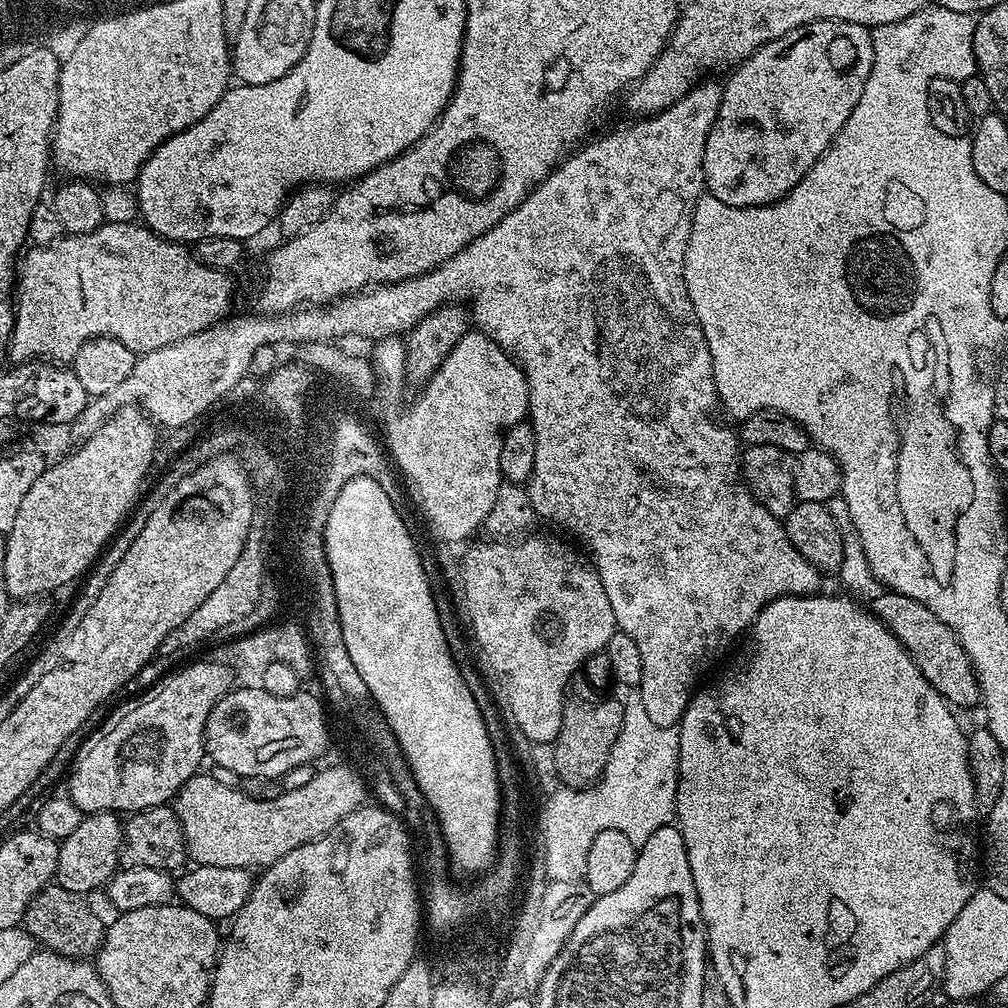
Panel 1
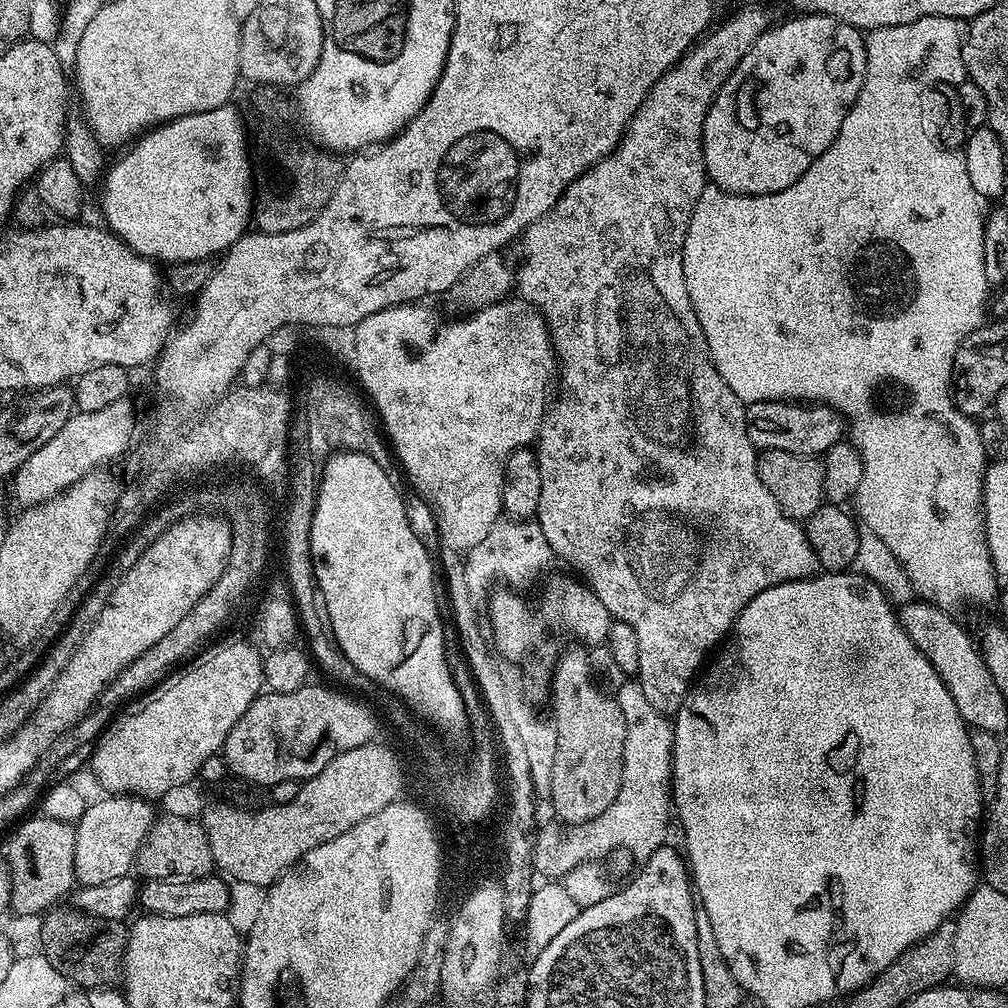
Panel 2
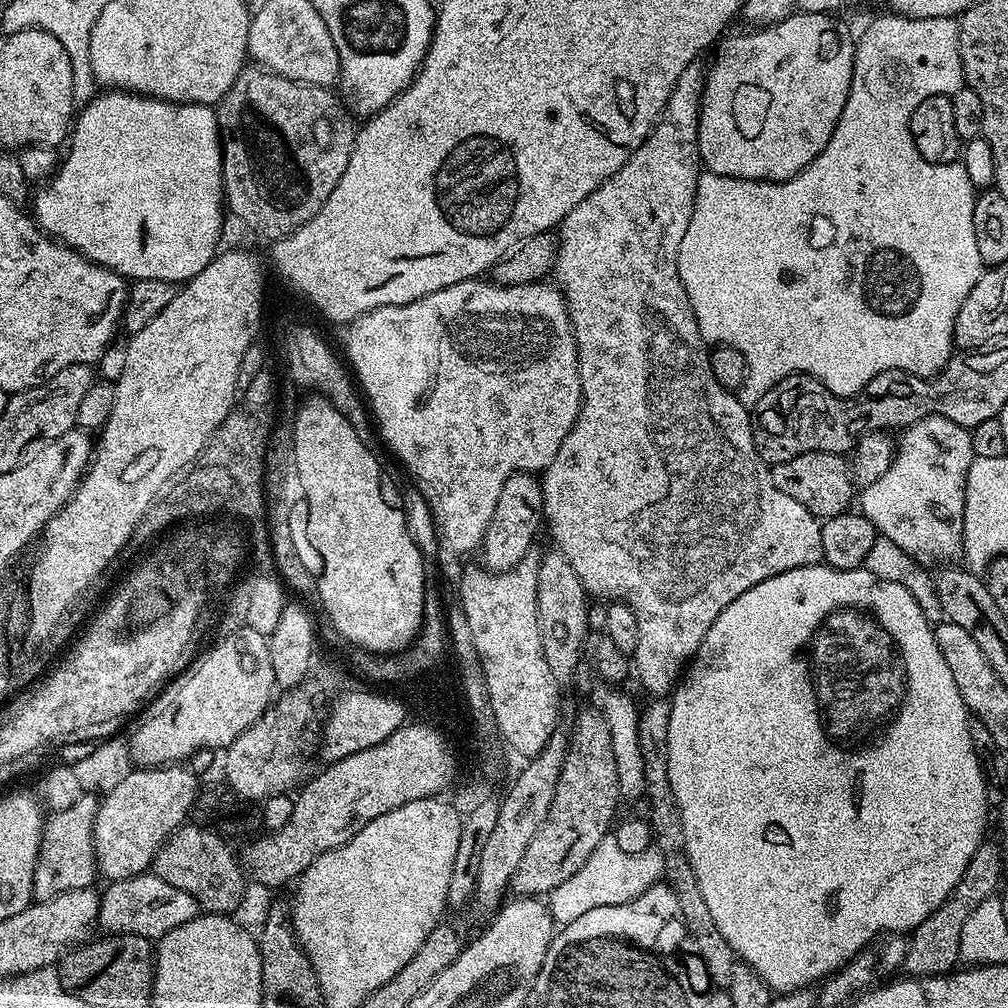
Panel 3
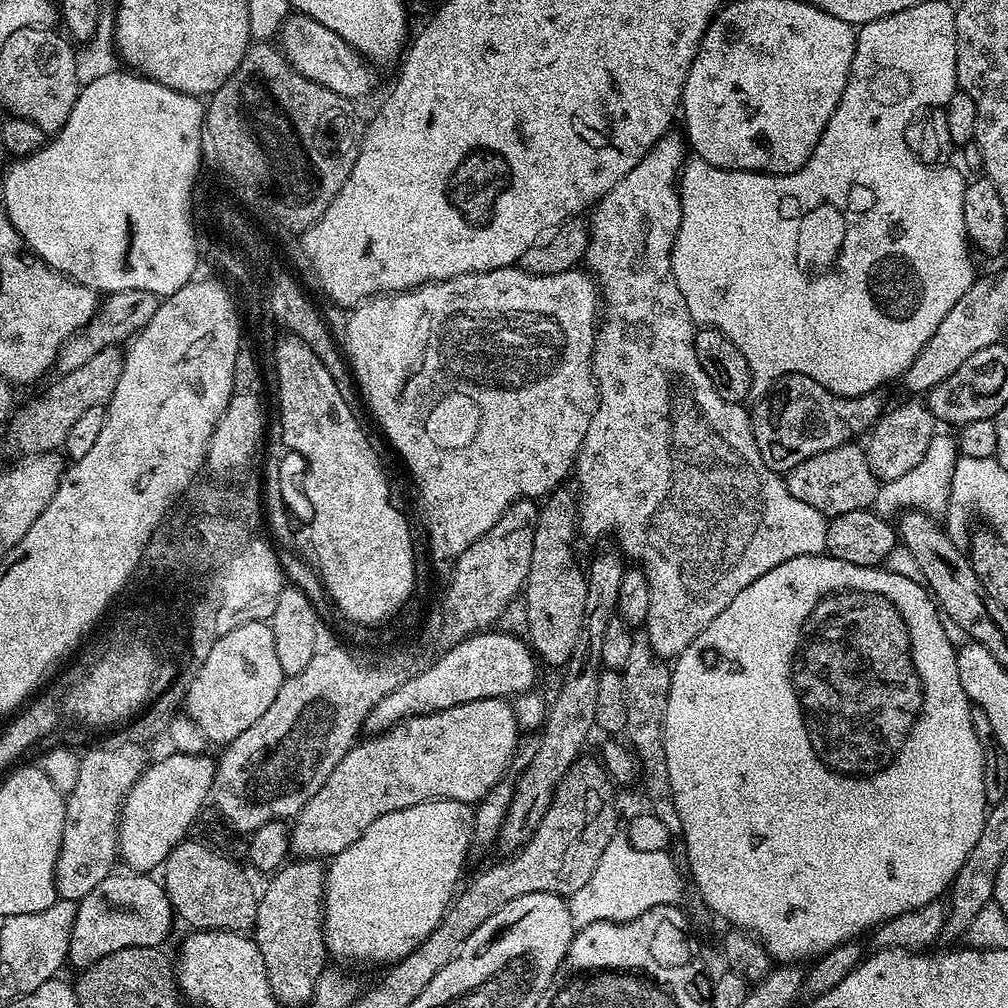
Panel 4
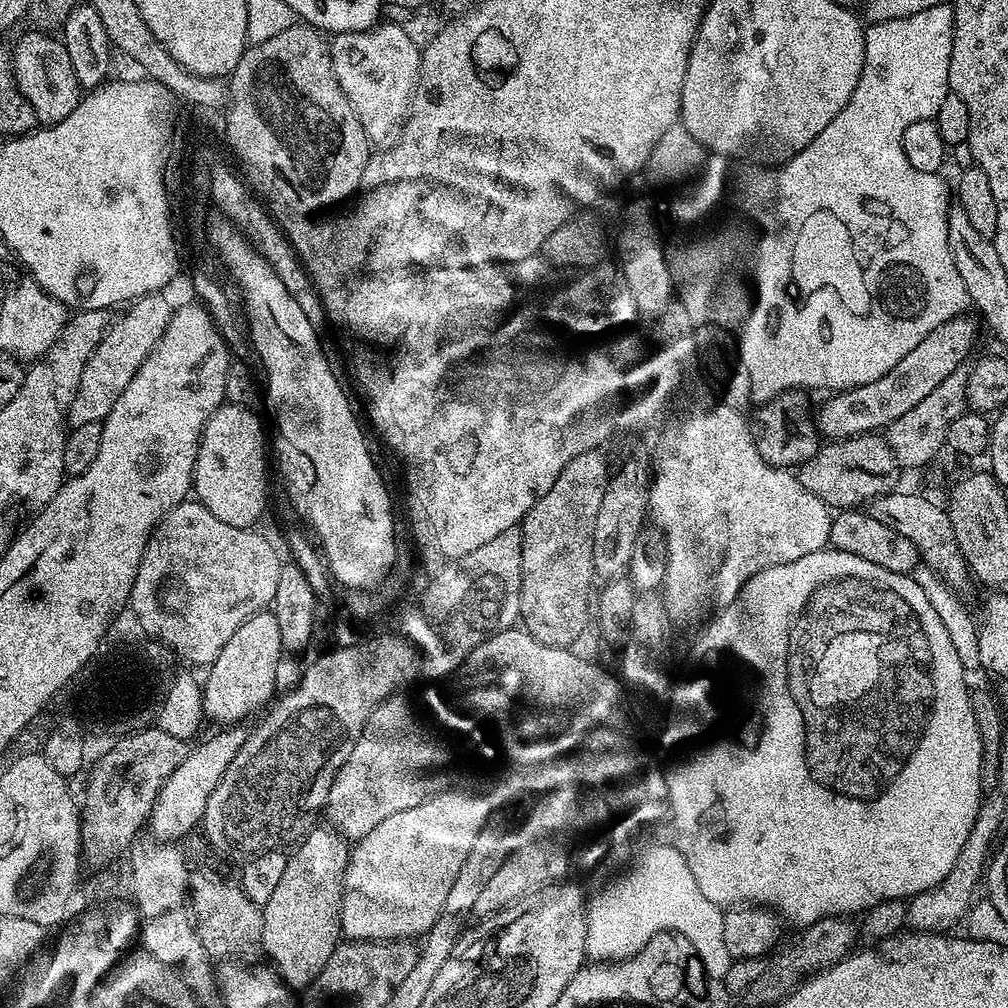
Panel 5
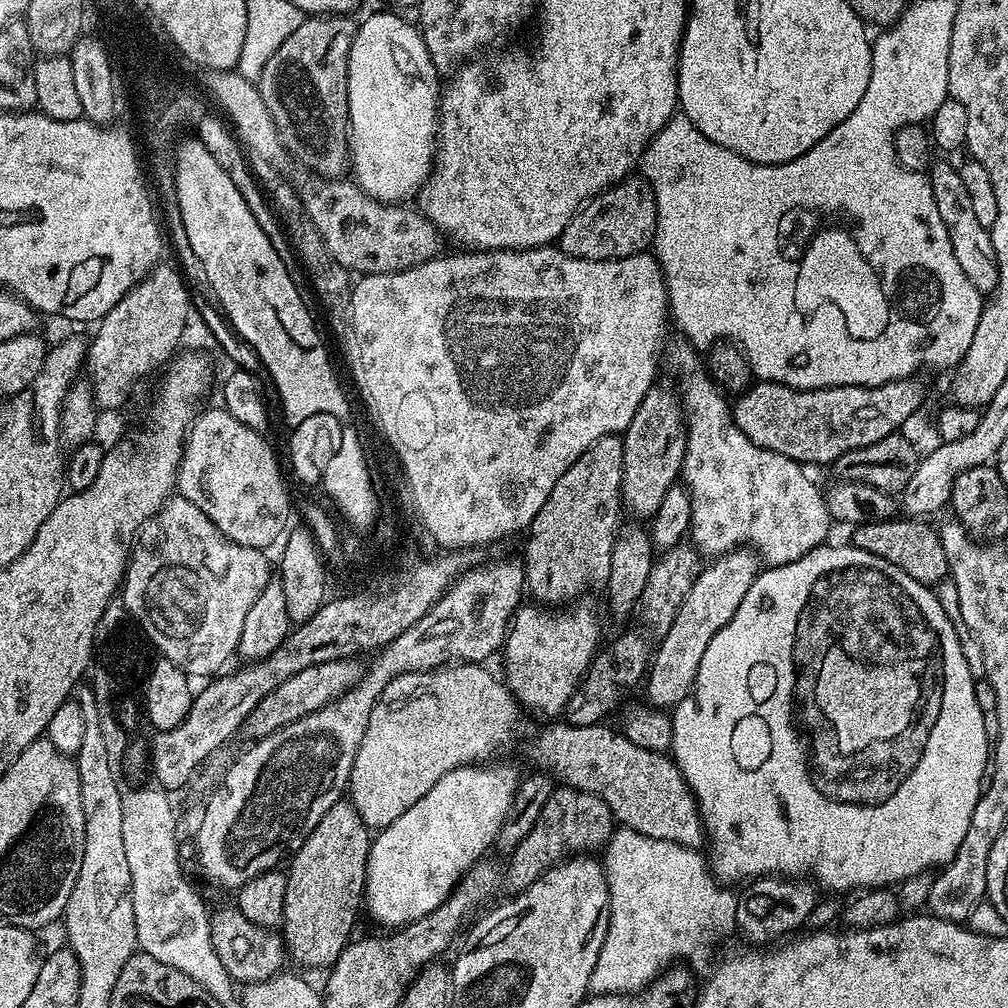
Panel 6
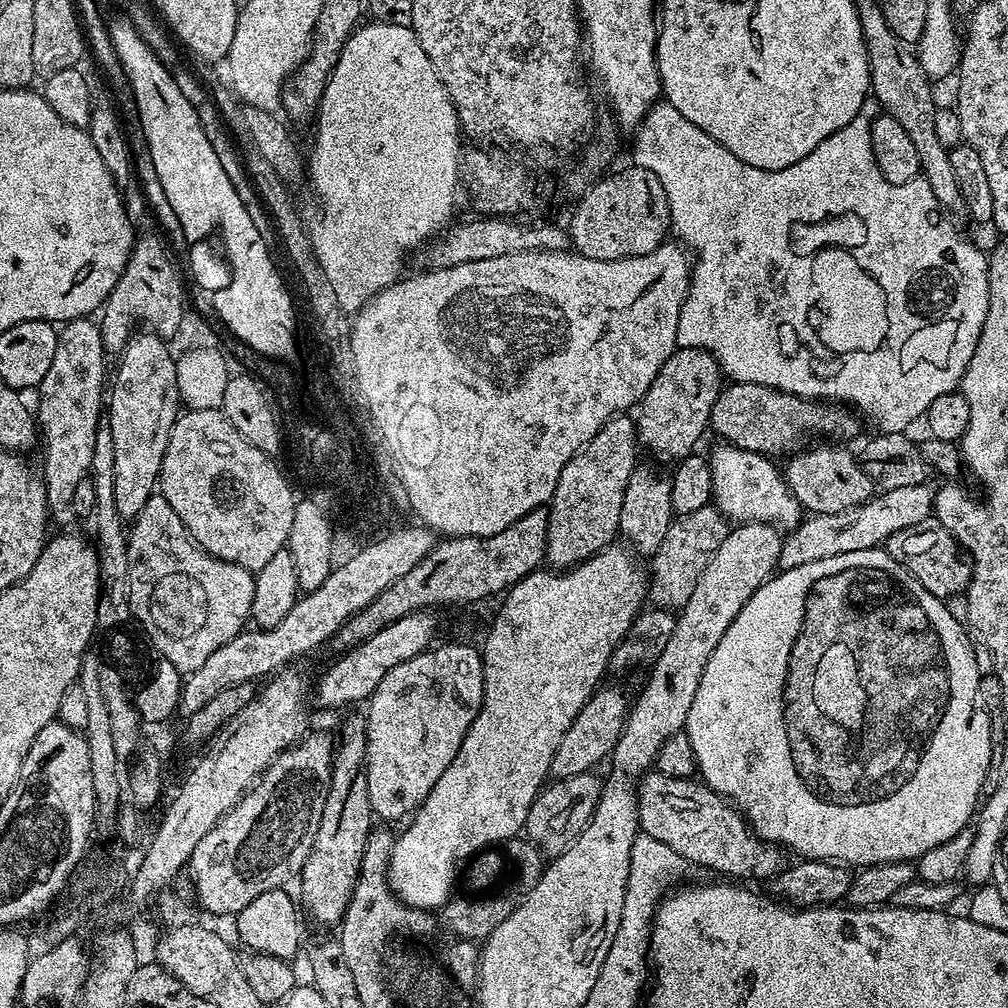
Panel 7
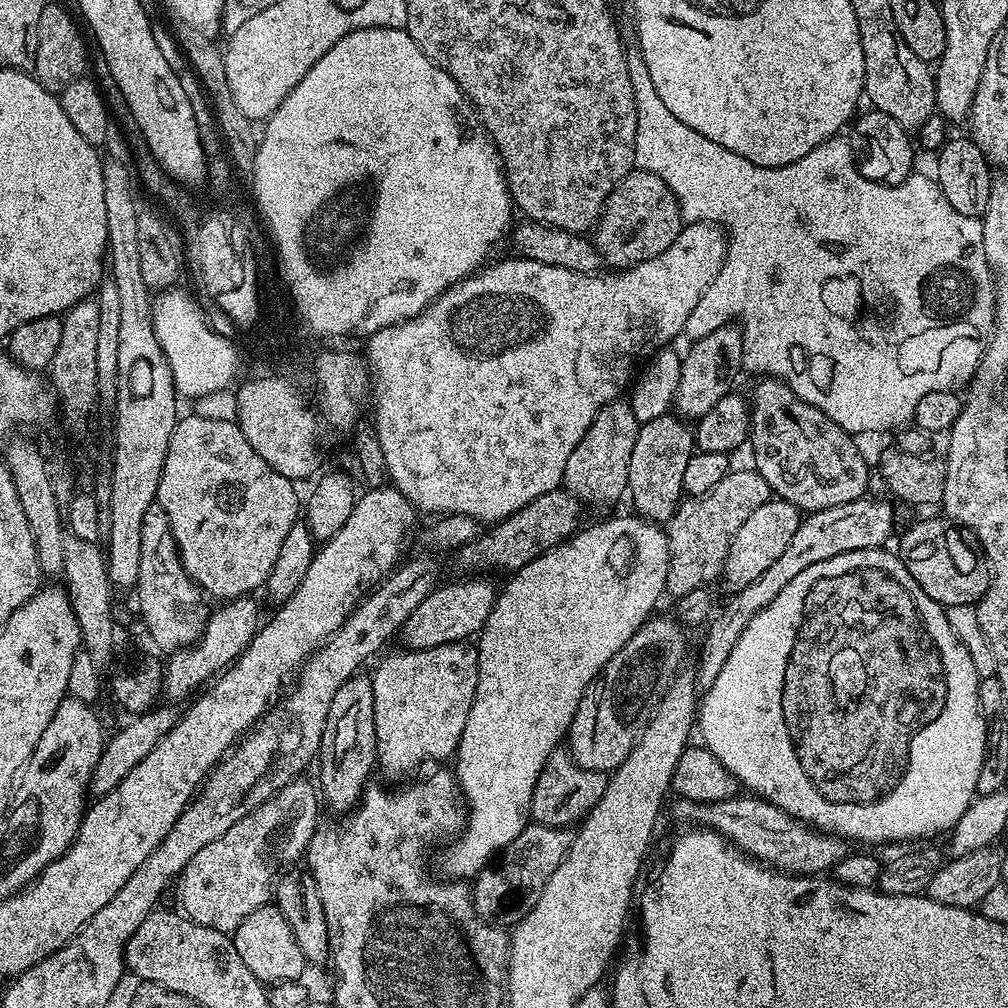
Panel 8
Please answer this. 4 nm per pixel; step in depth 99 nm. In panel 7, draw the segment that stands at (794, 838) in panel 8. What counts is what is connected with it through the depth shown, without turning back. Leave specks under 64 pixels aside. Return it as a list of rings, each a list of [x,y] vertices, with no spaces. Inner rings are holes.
[[[649,770],[640,777],[636,789],[636,809],[640,819],[640,832],[650,838],[658,838],[665,846],[670,846],[689,865],[697,864],[700,868],[709,868],[712,872],[721,872],[721,877],[731,878],[736,882],[767,882],[777,876],[786,866],[785,849],[779,844],[770,844],[761,839],[749,827],[743,814],[736,805],[714,789],[696,778],[670,778],[666,774]]]

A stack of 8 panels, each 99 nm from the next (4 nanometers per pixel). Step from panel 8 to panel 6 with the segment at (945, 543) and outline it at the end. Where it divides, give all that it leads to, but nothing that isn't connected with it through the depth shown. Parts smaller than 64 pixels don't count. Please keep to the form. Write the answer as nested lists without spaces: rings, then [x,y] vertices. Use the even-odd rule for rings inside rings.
[[[877,518],[868,524],[857,524],[851,529],[851,547],[866,550],[866,554],[874,554],[874,558],[882,558],[890,562],[890,566],[898,566],[910,578],[929,586],[936,586],[940,579],[949,575],[946,562],[946,550],[942,550],[939,531],[931,528],[931,523],[920,518]]]

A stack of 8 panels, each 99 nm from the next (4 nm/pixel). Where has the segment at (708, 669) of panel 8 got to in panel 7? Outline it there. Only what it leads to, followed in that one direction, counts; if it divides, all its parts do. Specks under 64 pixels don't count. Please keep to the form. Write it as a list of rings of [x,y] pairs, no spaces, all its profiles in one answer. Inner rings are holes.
[[[925,482],[918,486],[898,486],[873,495],[865,504],[850,510],[838,510],[838,514],[812,514],[801,519],[795,528],[783,537],[780,545],[781,569],[802,566],[806,562],[818,562],[822,558],[834,558],[834,554],[846,554],[854,550],[879,548],[898,530],[906,526],[918,526],[918,522],[929,519],[934,512],[936,488]]]

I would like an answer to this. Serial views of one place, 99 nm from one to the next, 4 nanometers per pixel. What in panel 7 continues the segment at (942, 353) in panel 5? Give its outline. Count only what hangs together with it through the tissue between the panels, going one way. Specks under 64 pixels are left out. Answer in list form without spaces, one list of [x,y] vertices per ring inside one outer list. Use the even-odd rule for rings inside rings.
[[[728,382],[721,387],[712,407],[711,431],[720,435],[726,444],[733,444],[742,450],[763,452],[769,458],[777,458],[783,452],[791,453],[796,443],[807,432],[817,432],[820,438],[832,442],[848,442],[856,432],[858,416],[851,407],[839,402],[819,398],[808,400],[789,392],[780,392],[770,386],[758,386],[750,382]],[[793,447],[793,448],[792,448]],[[792,448],[792,449],[791,449]]]

